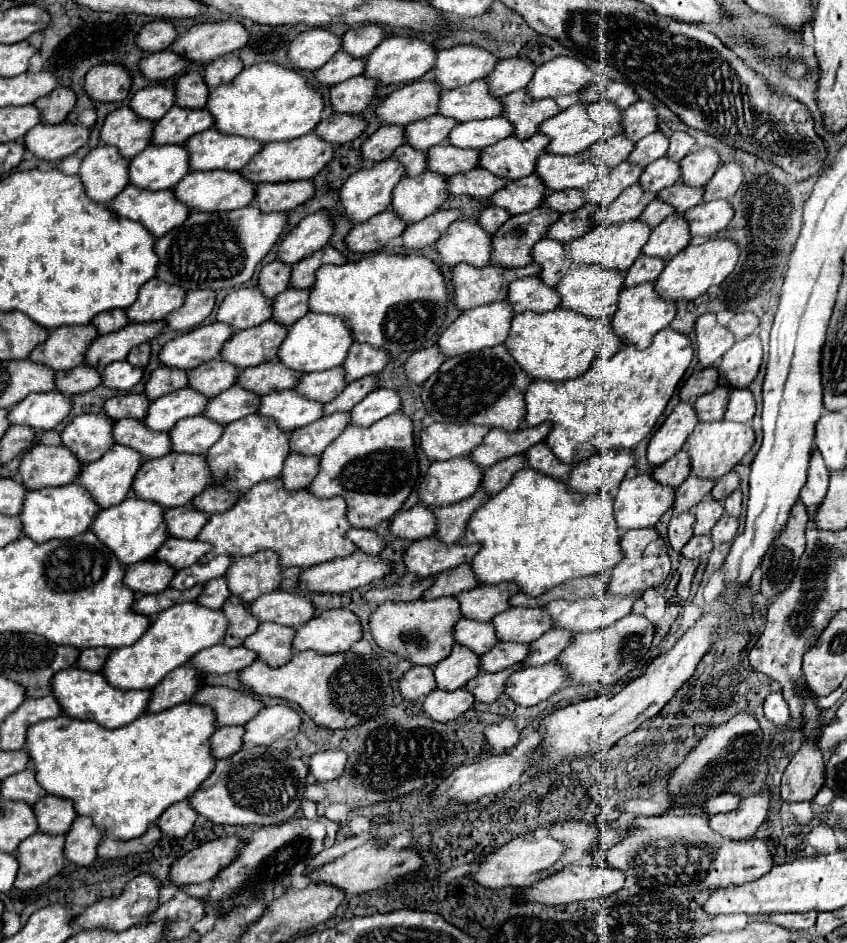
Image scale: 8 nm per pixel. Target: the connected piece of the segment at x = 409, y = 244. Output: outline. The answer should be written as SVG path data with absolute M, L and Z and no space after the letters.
M440 209L432 213L428 219L410 223L402 233L402 245L406 249L416 249L416 251L424 249L426 245L434 245L440 239L440 235L448 229L448 225L460 217L462 217L460 209Z

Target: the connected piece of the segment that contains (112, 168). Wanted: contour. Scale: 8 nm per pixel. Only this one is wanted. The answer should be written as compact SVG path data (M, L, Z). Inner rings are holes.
M100 145L92 149L82 165L80 177L90 199L106 205L110 203L130 181L128 181L130 159L122 157L112 145Z

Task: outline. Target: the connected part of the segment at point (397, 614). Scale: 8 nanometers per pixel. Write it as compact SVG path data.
M438 597L430 601L418 599L408 603L386 601L386 603L380 603L378 609L372 613L370 629L372 629L374 641L382 649L388 649L400 655L402 659L408 659L414 665L434 667L452 651L452 645L454 645L452 629L460 617L462 613L456 597Z

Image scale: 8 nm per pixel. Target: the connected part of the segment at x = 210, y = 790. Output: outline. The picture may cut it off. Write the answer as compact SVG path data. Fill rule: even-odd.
M254 745L244 747L228 759L220 759L212 777L192 795L192 807L212 823L220 825L278 825L296 815L308 779L308 761L292 757L290 751Z

